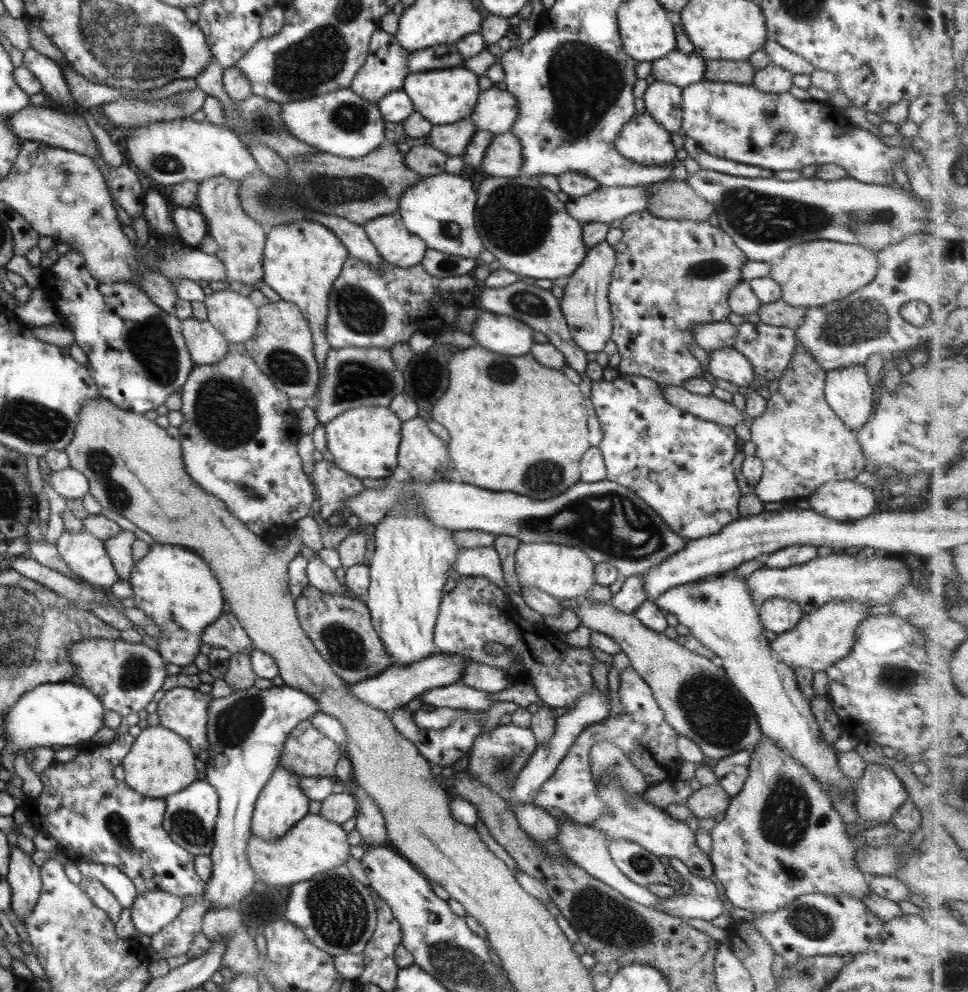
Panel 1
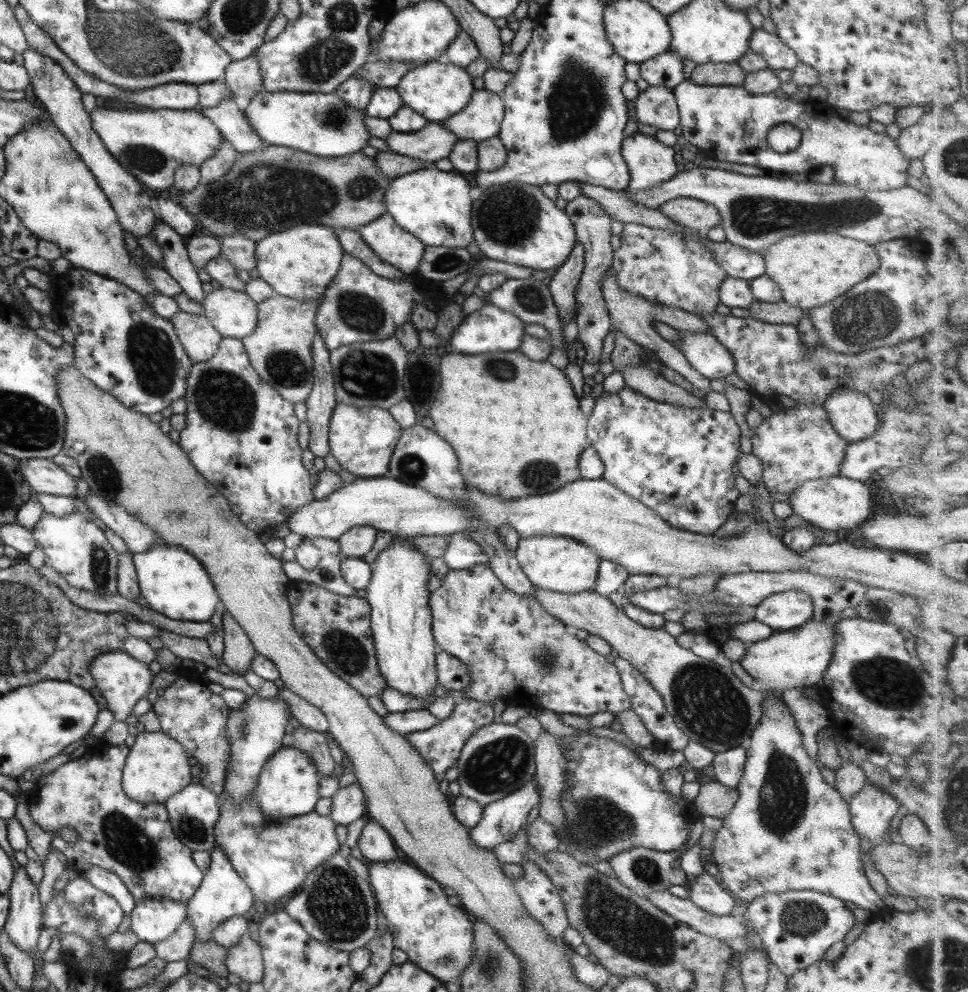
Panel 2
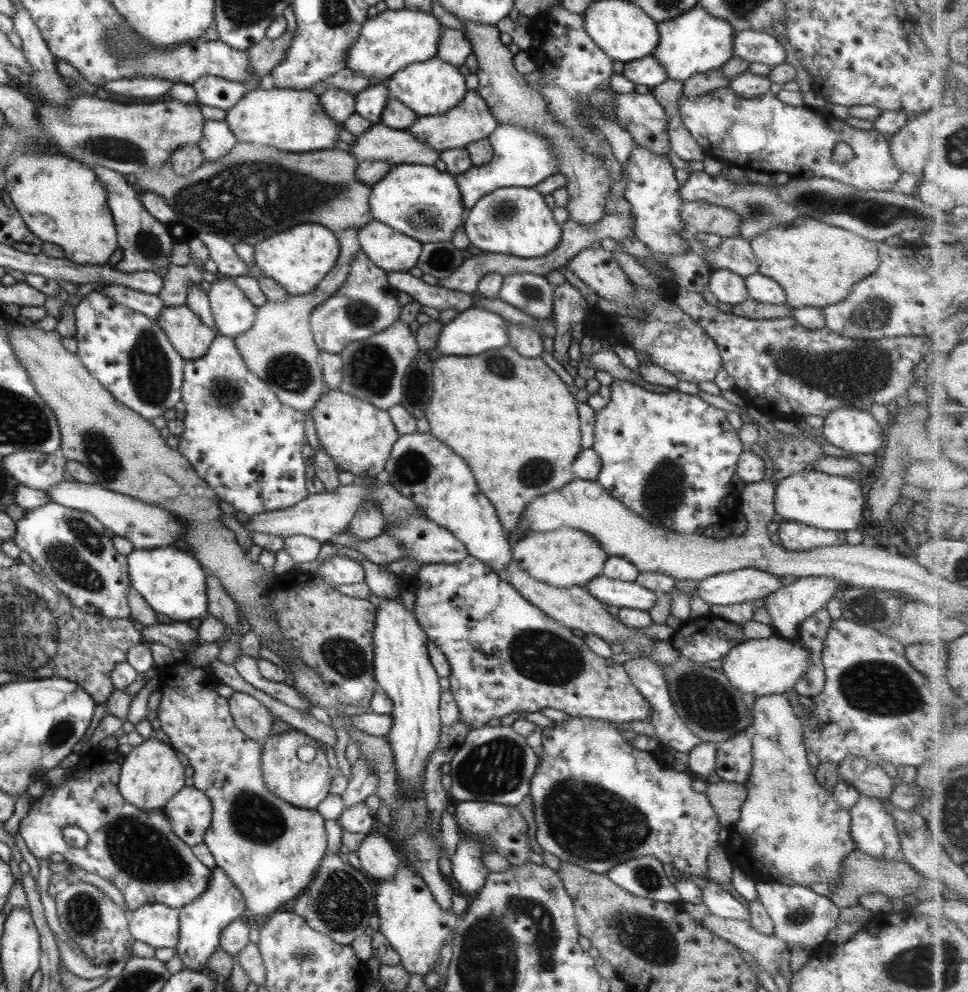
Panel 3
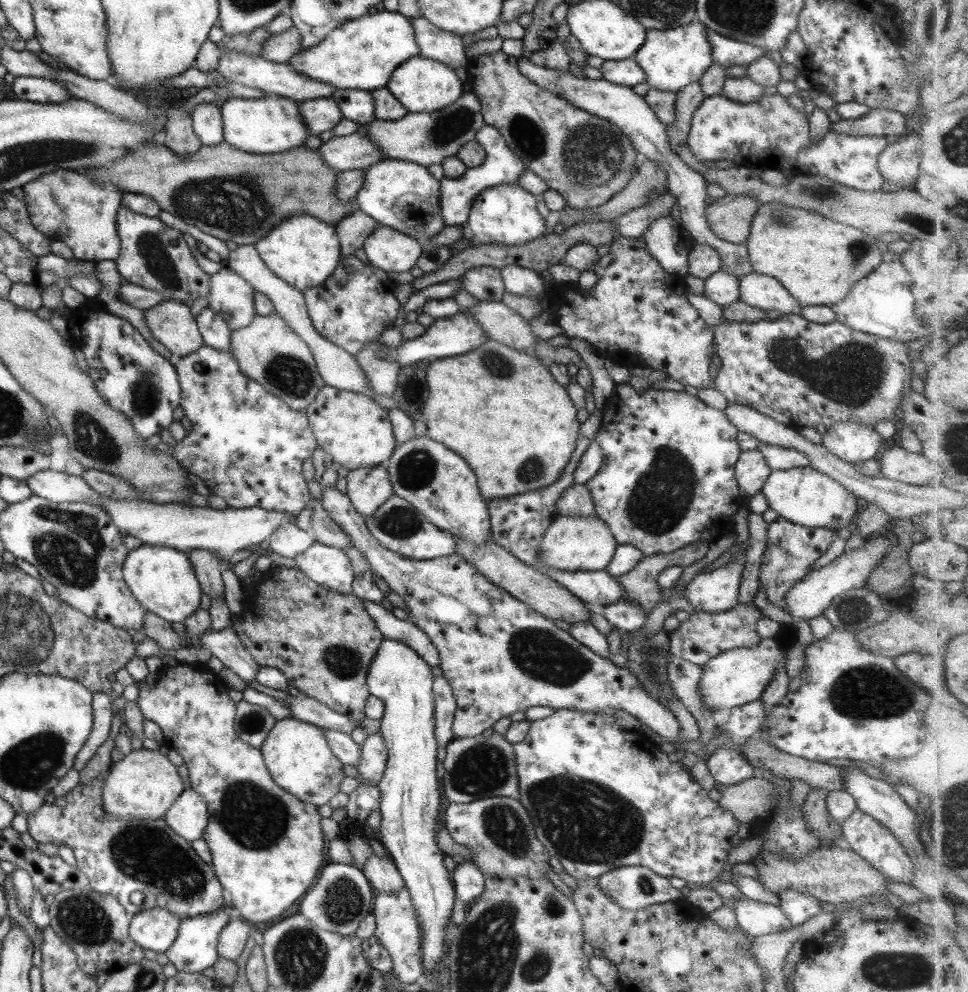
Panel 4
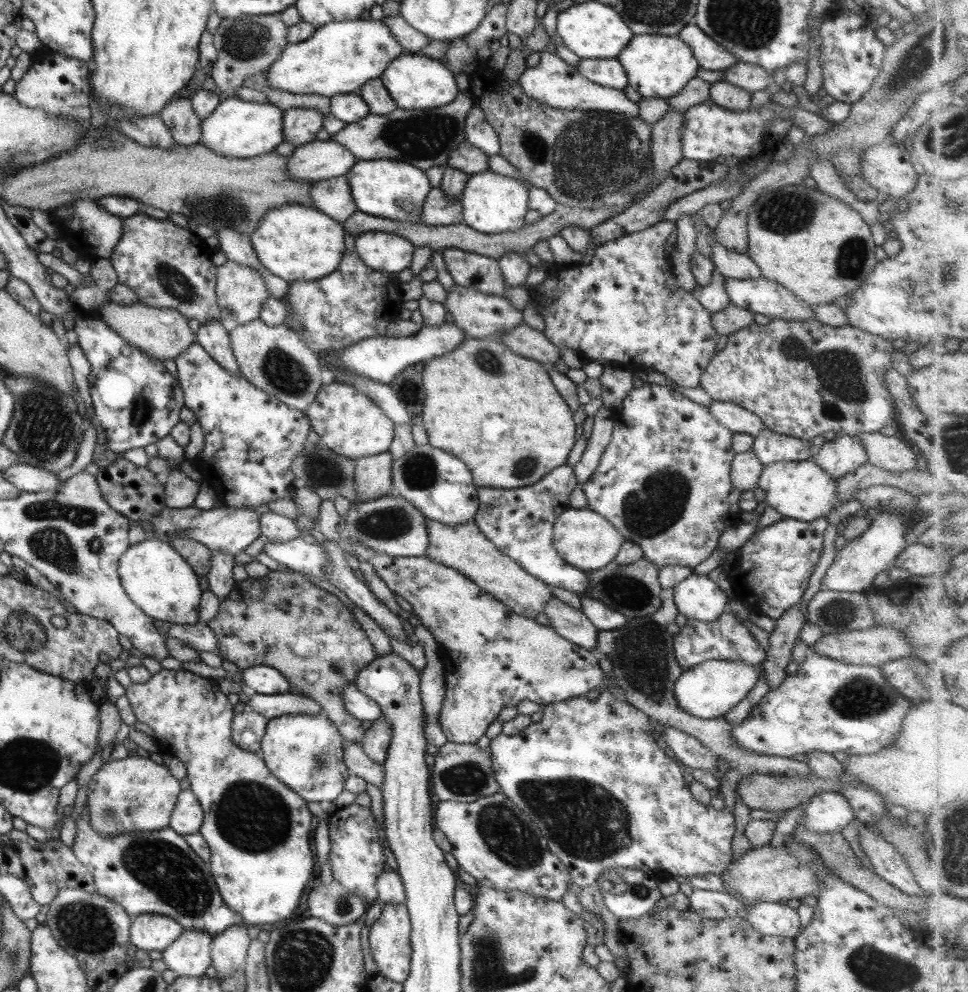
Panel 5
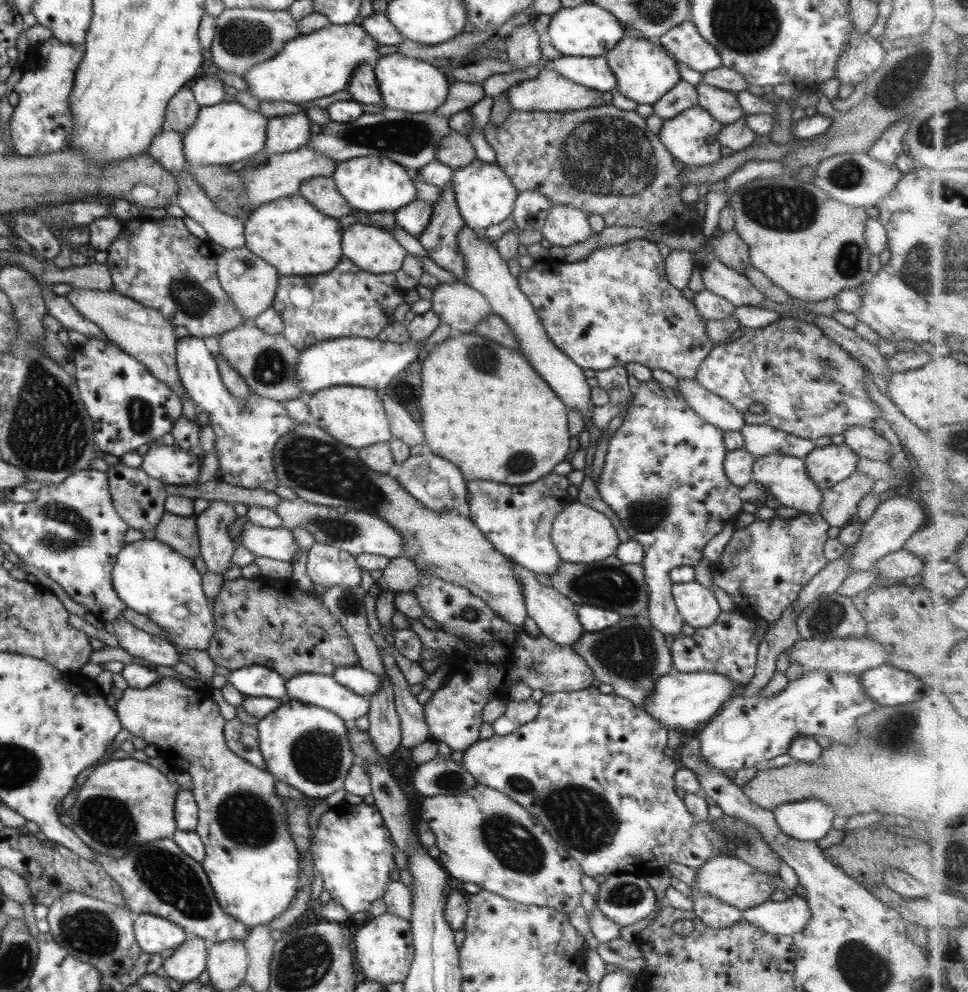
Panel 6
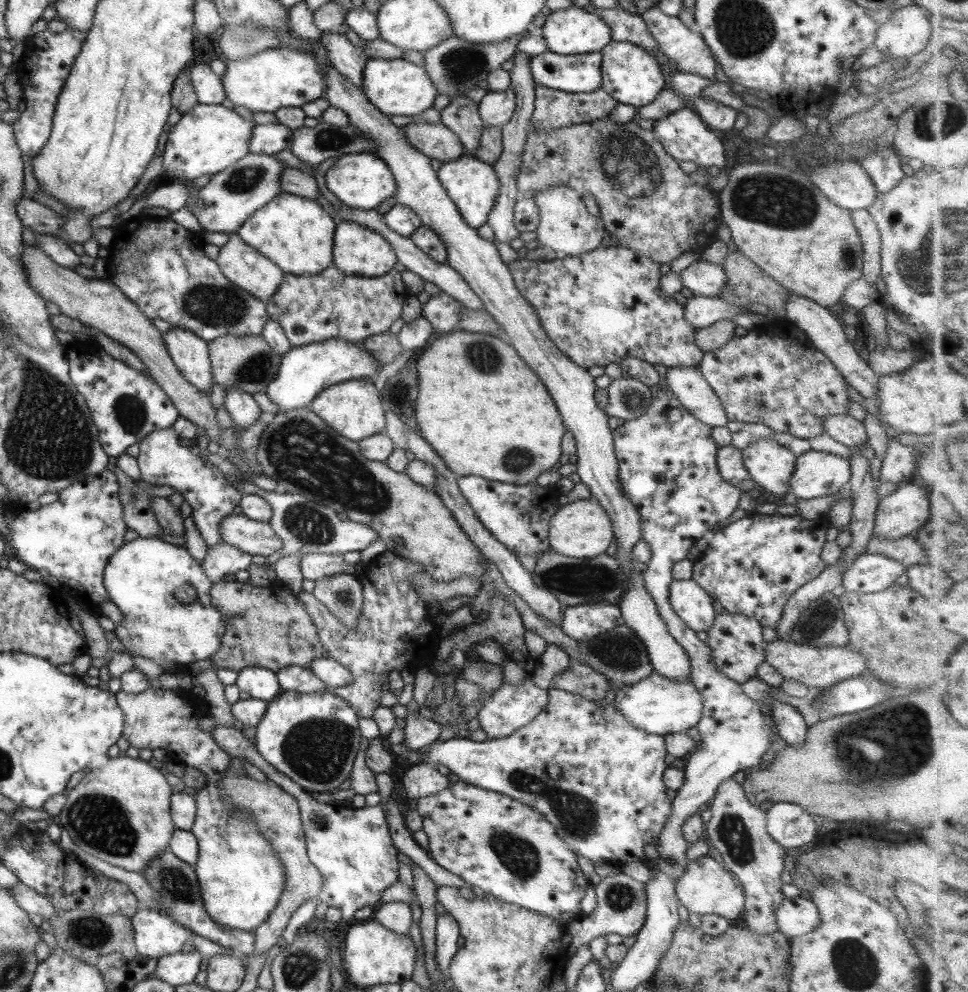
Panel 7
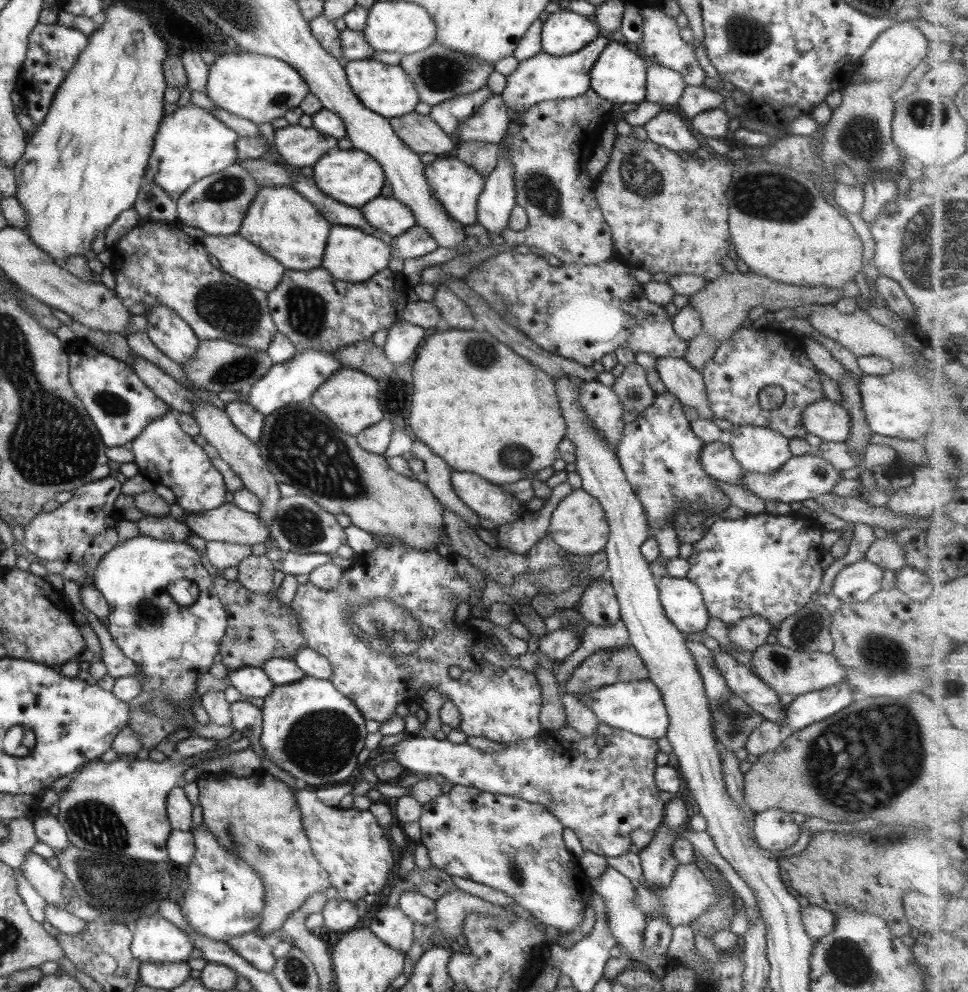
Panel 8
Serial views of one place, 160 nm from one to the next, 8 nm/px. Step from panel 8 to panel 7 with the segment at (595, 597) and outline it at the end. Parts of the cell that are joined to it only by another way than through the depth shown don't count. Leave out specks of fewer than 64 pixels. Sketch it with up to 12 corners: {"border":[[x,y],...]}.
{"border":[[618,605],[567,607],[560,629],[575,642],[624,624]]}

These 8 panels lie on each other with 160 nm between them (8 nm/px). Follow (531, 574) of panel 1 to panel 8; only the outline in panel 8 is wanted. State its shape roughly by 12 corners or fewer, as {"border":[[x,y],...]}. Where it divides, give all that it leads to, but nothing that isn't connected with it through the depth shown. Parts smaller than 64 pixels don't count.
{"border":[[581,487],[550,515],[547,535],[569,554],[603,550],[608,526]]}

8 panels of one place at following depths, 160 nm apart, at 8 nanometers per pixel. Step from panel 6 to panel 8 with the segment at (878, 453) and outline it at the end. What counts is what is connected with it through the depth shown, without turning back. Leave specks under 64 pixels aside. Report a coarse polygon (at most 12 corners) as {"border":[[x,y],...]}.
{"border":[[828,399],[800,414],[805,432],[825,442],[845,442],[846,410]]}

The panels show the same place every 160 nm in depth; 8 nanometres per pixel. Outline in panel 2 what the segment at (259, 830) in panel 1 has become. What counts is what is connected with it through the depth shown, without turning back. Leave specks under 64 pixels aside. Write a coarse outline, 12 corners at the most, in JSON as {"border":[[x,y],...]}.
{"border":[[284,744],[257,776],[259,814],[312,812],[320,774]]}

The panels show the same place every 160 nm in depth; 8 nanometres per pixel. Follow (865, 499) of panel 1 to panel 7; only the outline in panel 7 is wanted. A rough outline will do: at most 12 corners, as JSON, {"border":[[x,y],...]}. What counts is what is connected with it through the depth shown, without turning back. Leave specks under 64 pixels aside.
{"border":[[772,438],[747,443],[744,467],[776,498],[796,459]]}

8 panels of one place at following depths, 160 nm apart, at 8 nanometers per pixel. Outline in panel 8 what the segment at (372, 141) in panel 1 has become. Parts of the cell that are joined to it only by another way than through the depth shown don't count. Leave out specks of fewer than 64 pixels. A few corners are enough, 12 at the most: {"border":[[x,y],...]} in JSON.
{"border":[[191,102],[163,113],[143,180],[176,200],[237,162],[235,132]]}

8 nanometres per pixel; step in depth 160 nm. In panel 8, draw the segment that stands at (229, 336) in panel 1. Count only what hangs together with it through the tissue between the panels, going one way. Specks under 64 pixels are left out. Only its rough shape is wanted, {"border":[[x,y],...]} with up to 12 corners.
{"border":[[238,233],[199,241],[223,273],[265,294],[286,269]]}

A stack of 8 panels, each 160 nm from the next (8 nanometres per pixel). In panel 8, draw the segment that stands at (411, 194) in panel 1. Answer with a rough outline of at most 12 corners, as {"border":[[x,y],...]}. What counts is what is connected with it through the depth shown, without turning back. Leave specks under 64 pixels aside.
{"border":[[327,151],[307,173],[324,195],[351,208],[386,181],[372,156]]}

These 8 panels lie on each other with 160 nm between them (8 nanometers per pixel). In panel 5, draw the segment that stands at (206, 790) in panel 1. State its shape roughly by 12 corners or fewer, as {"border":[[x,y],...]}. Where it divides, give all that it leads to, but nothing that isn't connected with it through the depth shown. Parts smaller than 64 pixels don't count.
{"border":[[189,790],[176,796],[168,827],[179,836],[198,832],[203,820]]}

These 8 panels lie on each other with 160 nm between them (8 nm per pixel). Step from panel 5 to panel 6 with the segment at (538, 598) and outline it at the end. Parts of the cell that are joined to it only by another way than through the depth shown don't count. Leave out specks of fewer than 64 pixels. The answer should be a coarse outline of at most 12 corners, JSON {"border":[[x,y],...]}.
{"border":[[311,420],[272,448],[297,498],[382,518],[403,558],[501,620],[526,608],[464,511],[424,507]]}

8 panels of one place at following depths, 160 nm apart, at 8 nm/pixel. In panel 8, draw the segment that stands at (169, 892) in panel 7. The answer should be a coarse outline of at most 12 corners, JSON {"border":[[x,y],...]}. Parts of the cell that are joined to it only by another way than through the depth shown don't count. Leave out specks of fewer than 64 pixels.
{"border":[[255,931],[226,942],[259,972],[273,974],[271,947]]}

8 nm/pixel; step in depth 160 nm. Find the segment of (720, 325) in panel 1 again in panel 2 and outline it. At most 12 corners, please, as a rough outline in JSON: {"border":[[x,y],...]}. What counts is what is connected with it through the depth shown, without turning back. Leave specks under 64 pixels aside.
{"border":[[611,268],[601,291],[610,329],[648,348],[697,390],[709,379],[693,370],[651,326],[711,335],[695,313],[651,304],[617,288]]}

